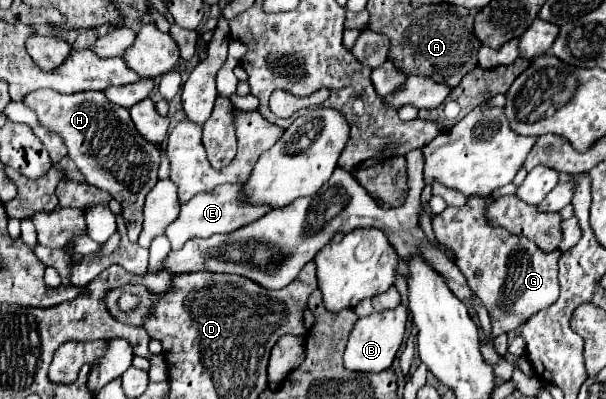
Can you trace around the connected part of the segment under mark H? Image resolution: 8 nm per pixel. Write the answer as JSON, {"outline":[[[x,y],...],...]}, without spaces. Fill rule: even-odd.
{"outline":[[[36,90],[30,96],[26,96],[24,104],[28,104],[40,118],[40,122],[48,128],[60,134],[68,146],[68,158],[74,160],[78,170],[84,174],[86,182],[106,190],[112,194],[116,202],[122,204],[122,216],[128,228],[128,238],[130,242],[136,242],[142,230],[142,206],[146,194],[156,186],[156,172],[160,164],[160,148],[144,140],[140,134],[136,138],[136,128],[134,122],[128,114],[126,108],[114,106],[104,92],[78,92],[78,94],[60,94],[54,90]]]}

